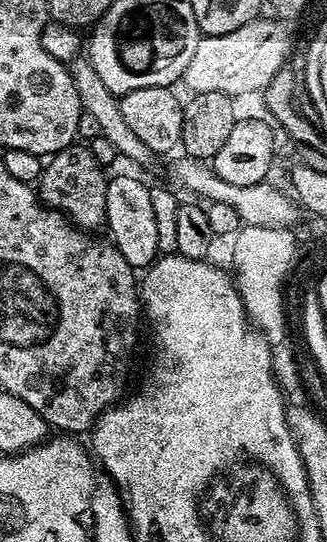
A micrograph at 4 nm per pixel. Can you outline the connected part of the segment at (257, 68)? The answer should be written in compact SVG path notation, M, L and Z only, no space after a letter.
M258 17L226 36L203 35L182 79L188 91L195 94L222 92L233 98L261 93L274 78L274 73L283 69L290 50L289 27L279 19L268 18Z

